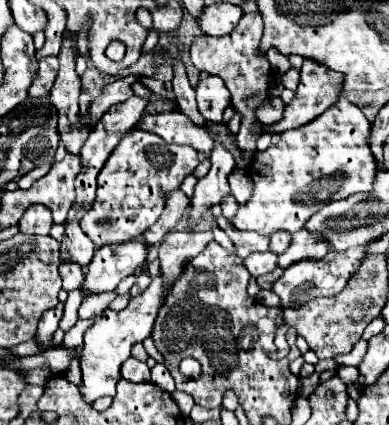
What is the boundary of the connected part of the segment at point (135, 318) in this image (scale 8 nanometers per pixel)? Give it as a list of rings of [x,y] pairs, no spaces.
[[[157,276],[143,294],[131,298],[131,302],[125,310],[113,312],[107,308],[101,314],[101,318],[85,332],[83,354],[79,358],[81,374],[83,374],[83,382],[79,386],[79,392],[83,394],[83,400],[87,404],[93,404],[101,396],[115,394],[115,386],[121,378],[121,364],[131,356],[131,348],[137,342],[143,342],[151,334],[153,320],[157,318],[157,312],[161,306],[161,296],[163,296],[163,282]]]

